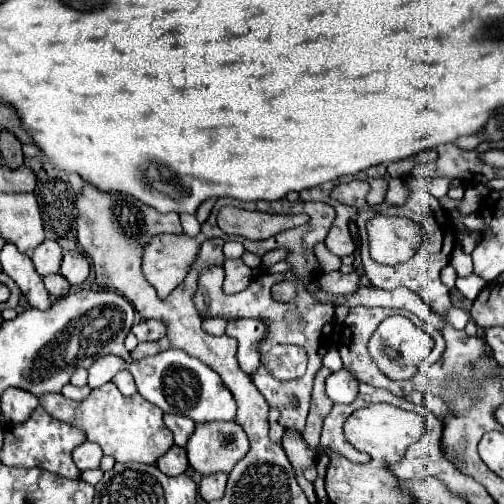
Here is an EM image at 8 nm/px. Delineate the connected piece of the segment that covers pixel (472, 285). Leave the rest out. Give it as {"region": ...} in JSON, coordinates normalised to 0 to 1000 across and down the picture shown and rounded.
{"region":[[[940,542],[929,550],[905,550],[905,573],[925,589],[925,593],[944,593],[944,585],[964,569],[964,558],[944,550]]]}

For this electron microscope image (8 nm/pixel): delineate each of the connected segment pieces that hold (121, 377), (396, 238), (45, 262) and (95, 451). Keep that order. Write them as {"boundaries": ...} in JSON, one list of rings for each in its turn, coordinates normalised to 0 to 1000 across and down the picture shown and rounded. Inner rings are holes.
{"boundaries":[[[[238,736],[226,752],[222,752],[226,764],[234,764],[234,772],[242,776],[242,784],[266,784],[270,780],[270,764],[262,756],[262,744],[254,736]]],[[[746,427],[730,438],[734,506],[746,522],[790,526],[810,518],[833,490],[833,446],[810,431]]],[[[87,478],[63,498],[63,522],[79,550],[91,550],[99,542],[115,542],[123,522],[123,494],[111,478]]],[[[171,875],[171,879],[163,879],[159,887],[151,887],[143,895],[143,911],[147,911],[147,919],[151,919],[151,927],[159,935],[167,935],[167,931],[194,931],[198,911],[202,911],[202,891],[190,879]]]]}

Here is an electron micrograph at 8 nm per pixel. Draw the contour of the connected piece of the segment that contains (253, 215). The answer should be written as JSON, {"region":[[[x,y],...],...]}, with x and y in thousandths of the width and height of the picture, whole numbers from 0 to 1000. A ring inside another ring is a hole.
{"region":[[[440,411],[431,429],[431,444],[452,466],[480,466],[500,478],[532,474],[556,458],[613,438],[607,425],[552,427],[518,419],[494,419],[472,411]]]}

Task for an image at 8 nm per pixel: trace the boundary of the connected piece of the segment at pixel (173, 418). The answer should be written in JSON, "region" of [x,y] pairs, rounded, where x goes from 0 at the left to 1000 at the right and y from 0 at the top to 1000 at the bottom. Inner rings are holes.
{"region":[[[325,823],[325,839],[329,847],[345,859],[345,879],[365,887],[373,875],[373,863],[385,859],[389,839],[373,827],[357,827],[357,823]]]}

